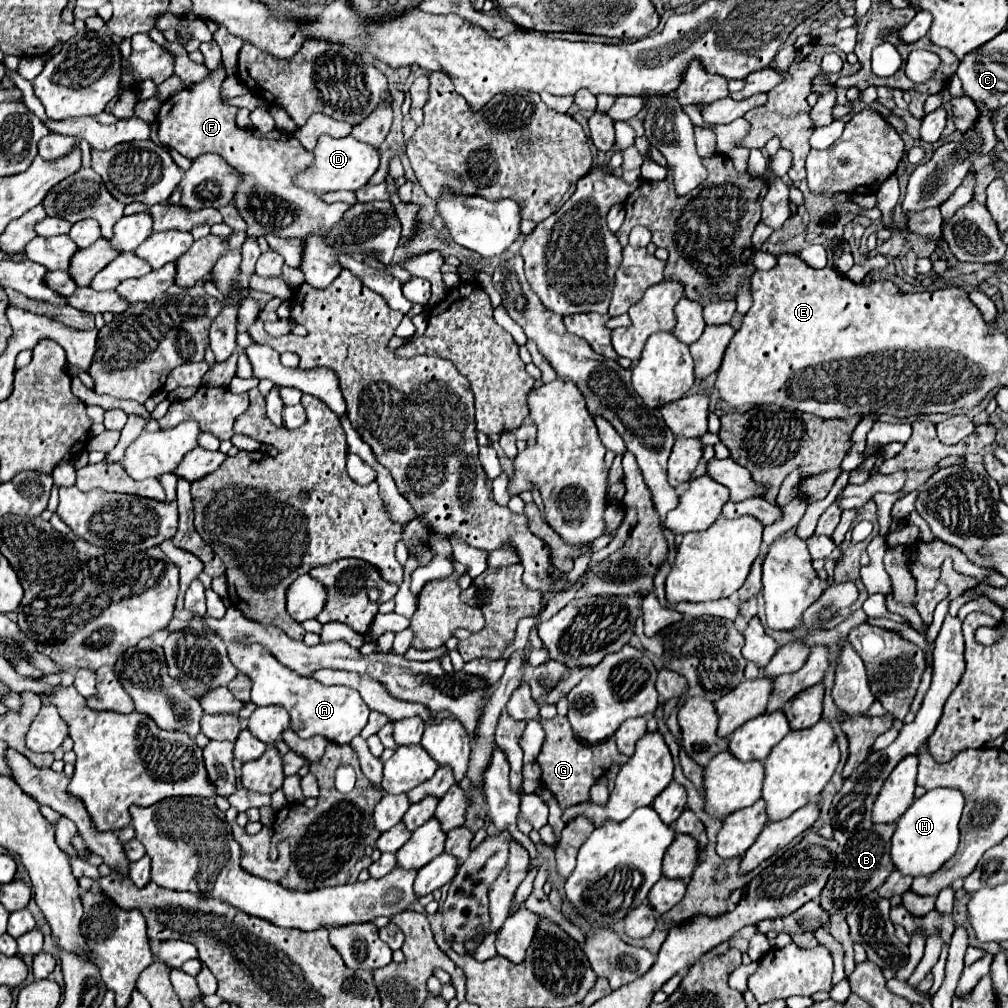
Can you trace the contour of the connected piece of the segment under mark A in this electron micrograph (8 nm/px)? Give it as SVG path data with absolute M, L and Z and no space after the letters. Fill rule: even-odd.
M230 643L228 655L234 667L252 679L252 701L256 705L282 705L284 709L288 709L292 717L290 727L302 739L324 735L328 741L346 745L368 723L370 709L358 693L344 693L344 687L324 687L322 683L316 683L316 679L300 677L260 645L240 647L240 643Z

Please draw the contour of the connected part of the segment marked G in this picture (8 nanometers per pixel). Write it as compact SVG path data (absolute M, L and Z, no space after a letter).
M556 715L552 719L540 719L540 723L546 731L546 739L544 739L542 751L538 755L538 763L542 767L542 783L556 795L562 809L568 809L572 805L586 801L590 787L610 767L622 765L628 761L628 757L616 749L614 739L606 739L602 743L596 743L596 745L580 743L572 733L568 717L564 717L564 715Z

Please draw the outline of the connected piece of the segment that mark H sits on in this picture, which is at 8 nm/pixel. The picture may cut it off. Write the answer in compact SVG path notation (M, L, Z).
M938 787L918 797L908 807L908 811L898 819L896 831L892 835L890 855L896 869L912 877L928 875L940 869L940 865L946 863L958 847L958 839L960 839L958 821L960 821L962 809L964 809L964 793L956 789Z

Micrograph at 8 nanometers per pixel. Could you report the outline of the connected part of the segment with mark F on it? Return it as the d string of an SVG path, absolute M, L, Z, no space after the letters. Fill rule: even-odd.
M223 64L220 65L202 83L182 89L162 103L158 113L160 141L188 159L196 159L202 153L218 153L232 167L244 173L244 181L238 187L234 205L248 223L246 235L260 237L274 233L278 237L304 239L312 233L318 233L326 237L340 217L344 217L348 205L324 203L316 191L304 191L302 187L296 187L296 175L312 165L312 151L304 151L292 133L260 133L236 127L234 115L238 113L238 107L224 105L220 98L221 84L227 76L223 67Z

